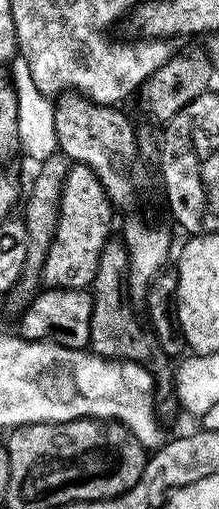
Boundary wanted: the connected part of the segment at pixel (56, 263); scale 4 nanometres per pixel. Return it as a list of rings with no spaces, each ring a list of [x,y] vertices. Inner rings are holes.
[[[69,164],[68,174],[60,196],[60,218],[56,234],[50,243],[50,251],[44,264],[43,284],[50,289],[88,289],[98,271],[98,259],[102,247],[113,236],[112,212],[114,206],[108,200],[106,191],[85,165]]]

